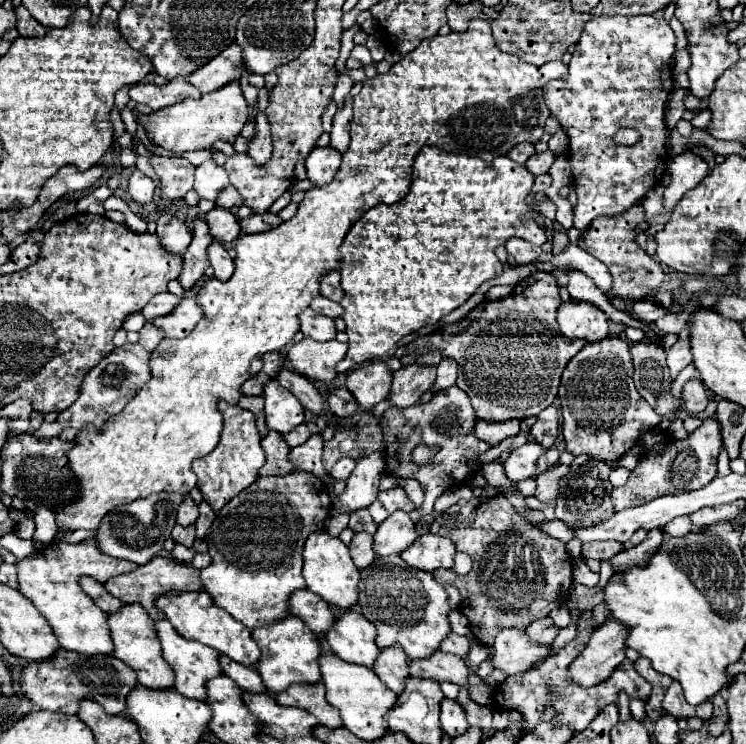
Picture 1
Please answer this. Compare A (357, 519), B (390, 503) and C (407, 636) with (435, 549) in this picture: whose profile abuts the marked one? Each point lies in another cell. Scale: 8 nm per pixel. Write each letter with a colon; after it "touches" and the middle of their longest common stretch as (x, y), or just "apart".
A: apart
B: apart
C: touches (420, 569)

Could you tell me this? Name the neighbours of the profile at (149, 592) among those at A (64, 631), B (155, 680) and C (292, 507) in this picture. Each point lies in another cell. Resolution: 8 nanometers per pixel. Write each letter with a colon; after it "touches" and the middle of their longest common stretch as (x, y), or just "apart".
A: touches (120, 574)
B: touches (142, 608)
C: touches (201, 580)

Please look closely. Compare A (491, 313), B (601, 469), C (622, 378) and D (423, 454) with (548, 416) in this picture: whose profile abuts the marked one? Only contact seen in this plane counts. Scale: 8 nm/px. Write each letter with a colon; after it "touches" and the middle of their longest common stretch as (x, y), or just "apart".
A: touches (544, 409)
B: apart
C: touches (560, 419)
D: apart

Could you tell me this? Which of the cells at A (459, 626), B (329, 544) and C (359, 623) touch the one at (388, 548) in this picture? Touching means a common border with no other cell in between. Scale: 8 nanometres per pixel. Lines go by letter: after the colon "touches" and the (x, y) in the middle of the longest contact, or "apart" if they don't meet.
A: apart
B: apart
C: apart

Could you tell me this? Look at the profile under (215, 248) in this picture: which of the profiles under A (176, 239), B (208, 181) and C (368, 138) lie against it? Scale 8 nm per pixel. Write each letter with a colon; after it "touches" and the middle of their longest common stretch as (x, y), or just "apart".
A: apart
B: apart
C: touches (230, 277)

